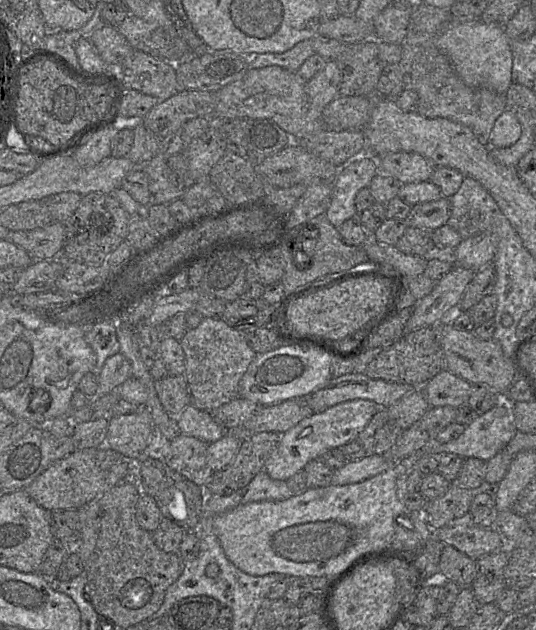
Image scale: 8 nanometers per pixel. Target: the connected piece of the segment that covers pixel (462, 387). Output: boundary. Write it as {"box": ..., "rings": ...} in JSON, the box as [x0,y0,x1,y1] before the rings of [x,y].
{"box":[422,369,472,408],"rings":[[[444,369],[422,386],[422,393],[430,408],[458,408],[467,404],[472,387],[468,381]]]}

